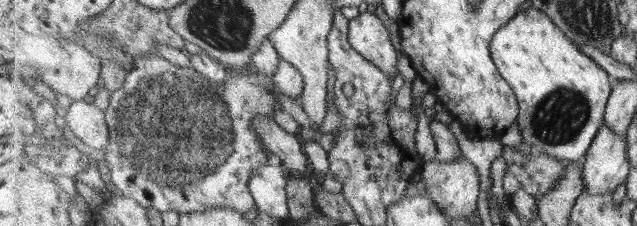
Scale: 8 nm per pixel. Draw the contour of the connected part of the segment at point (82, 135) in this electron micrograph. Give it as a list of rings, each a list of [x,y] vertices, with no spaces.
[[[91,99],[73,102],[66,116],[65,124],[81,145],[95,149],[109,147],[111,139],[106,110],[97,107]]]

